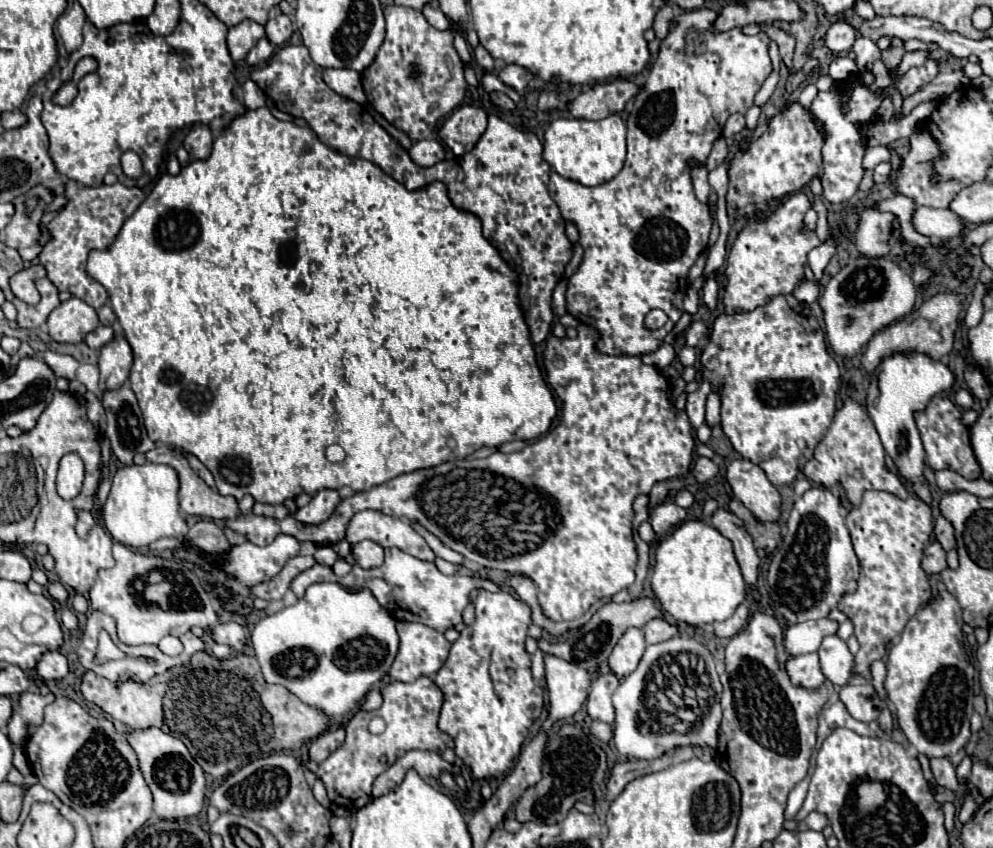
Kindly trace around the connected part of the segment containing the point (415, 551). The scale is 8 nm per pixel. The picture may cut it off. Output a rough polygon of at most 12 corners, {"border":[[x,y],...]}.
{"border":[[359,511],[345,539],[371,539],[421,561],[435,553],[409,521]]}

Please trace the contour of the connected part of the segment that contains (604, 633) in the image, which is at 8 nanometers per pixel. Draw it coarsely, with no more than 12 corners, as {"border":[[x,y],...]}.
{"border":[[655,599],[607,603],[543,653],[595,671],[625,629],[663,617]]}

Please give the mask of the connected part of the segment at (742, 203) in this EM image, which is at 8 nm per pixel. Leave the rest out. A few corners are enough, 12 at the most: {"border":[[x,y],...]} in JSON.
{"border":[[793,101],[729,161],[727,215],[775,209],[823,169]]}

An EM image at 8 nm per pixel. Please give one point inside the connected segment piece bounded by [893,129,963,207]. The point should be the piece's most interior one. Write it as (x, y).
(916, 179)

